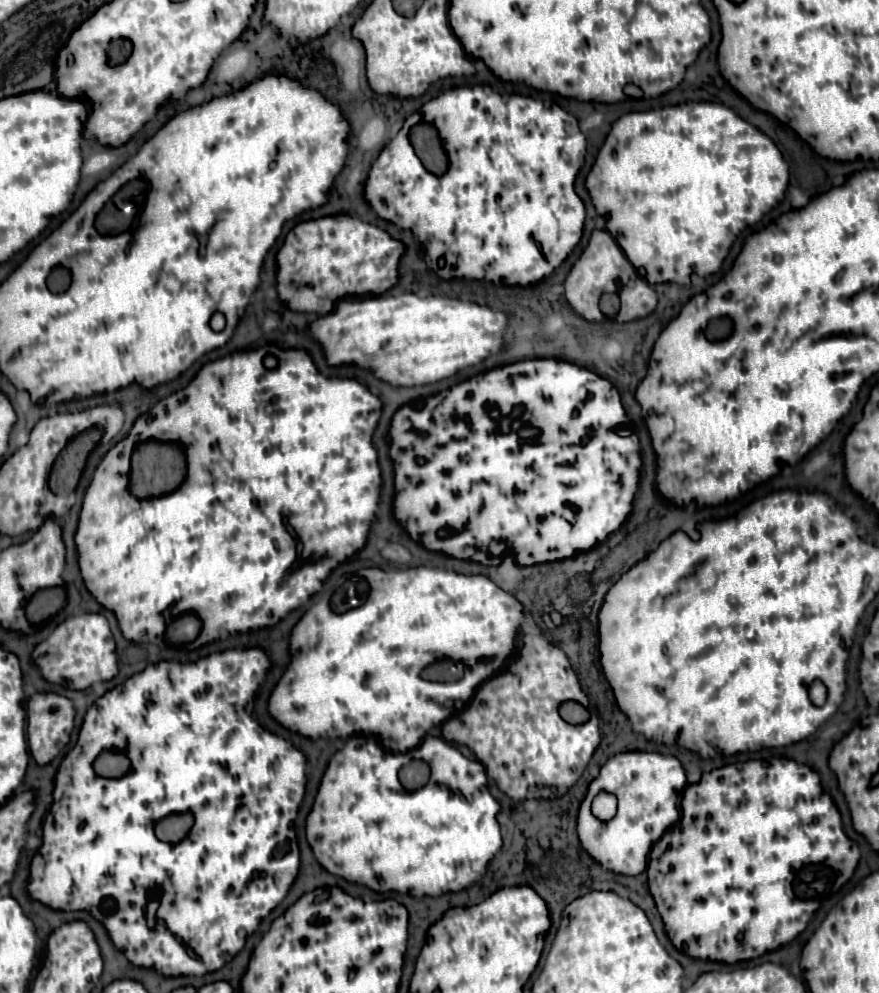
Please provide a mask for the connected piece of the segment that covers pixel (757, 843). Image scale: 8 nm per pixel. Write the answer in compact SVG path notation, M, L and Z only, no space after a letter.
M776 759L772 763L762 761L744 761L736 765L724 765L720 769L714 769L710 773L704 773L702 779L694 785L688 785L688 789L682 795L682 817L678 823L674 823L660 841L654 843L650 851L650 863L648 863L648 889L656 901L656 907L660 911L660 917L664 921L666 933L672 941L672 945L694 959L708 959L708 961L724 961L724 963L738 963L746 959L760 957L768 951L774 951L776 947L790 943L798 933L802 933L812 917L812 913L818 909L820 901L828 897L830 893L838 891L852 875L858 865L860 851L858 847L844 835L840 813L832 799L822 791L820 777L816 771L812 771L806 765L798 765L790 759Z

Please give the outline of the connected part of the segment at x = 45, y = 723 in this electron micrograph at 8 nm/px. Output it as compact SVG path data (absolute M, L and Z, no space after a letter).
M36 693L26 703L28 715L28 749L38 765L50 763L70 741L70 731L74 727L74 705L70 699L54 695L54 693Z

